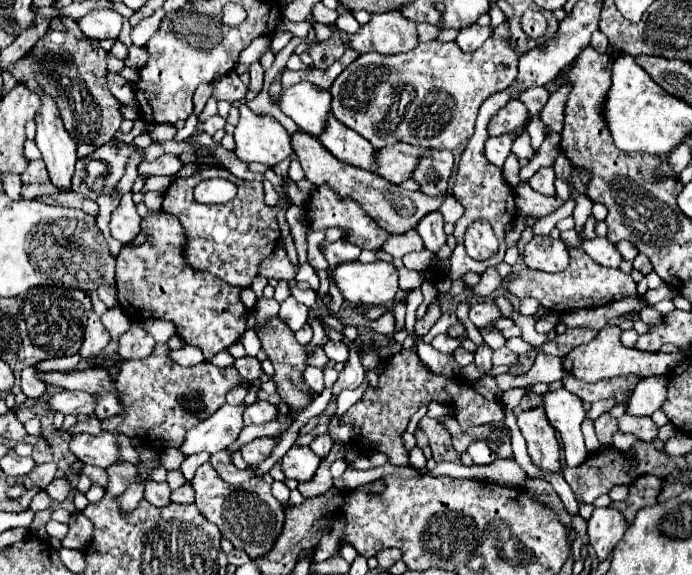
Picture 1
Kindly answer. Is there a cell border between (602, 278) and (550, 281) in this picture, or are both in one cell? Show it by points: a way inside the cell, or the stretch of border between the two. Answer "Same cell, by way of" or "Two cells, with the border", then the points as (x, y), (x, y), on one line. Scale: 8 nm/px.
Same cell, by way of (598, 278)

